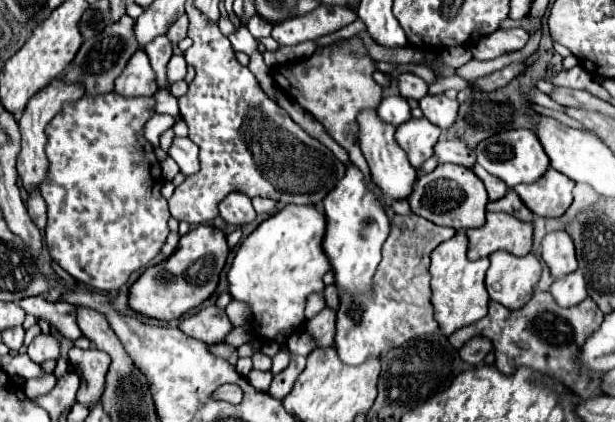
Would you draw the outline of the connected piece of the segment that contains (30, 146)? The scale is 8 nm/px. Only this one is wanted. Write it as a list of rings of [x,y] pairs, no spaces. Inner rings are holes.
[[[57,78],[53,82],[49,82],[45,88],[41,88],[41,92],[37,92],[29,104],[25,106],[25,112],[19,120],[19,132],[21,132],[21,152],[17,156],[17,172],[19,178],[25,186],[27,192],[33,192],[45,178],[47,178],[47,156],[45,156],[45,144],[47,144],[47,136],[45,136],[45,126],[49,124],[49,120],[61,112],[65,102],[73,102],[79,100],[85,92],[81,92],[81,88],[77,88],[77,84],[65,84],[65,80]]]

